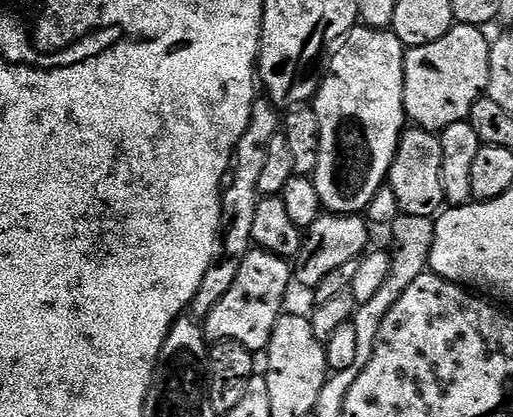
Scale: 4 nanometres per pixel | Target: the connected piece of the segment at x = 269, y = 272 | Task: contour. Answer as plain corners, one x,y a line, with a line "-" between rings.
252,248
239,262
233,288
229,288
229,292
221,296
217,308
202,319
208,343
236,342
252,352
266,351
279,315
284,313
283,301
290,286
293,286
292,263
268,250

